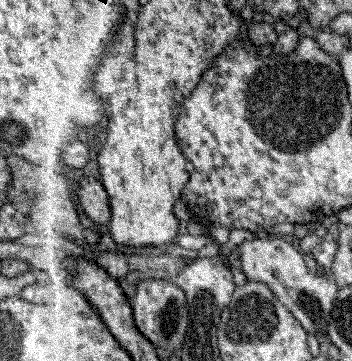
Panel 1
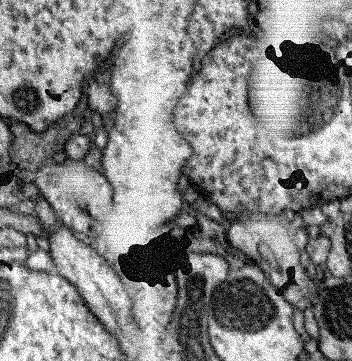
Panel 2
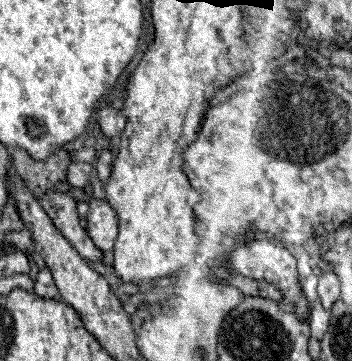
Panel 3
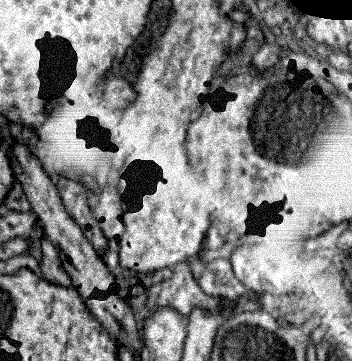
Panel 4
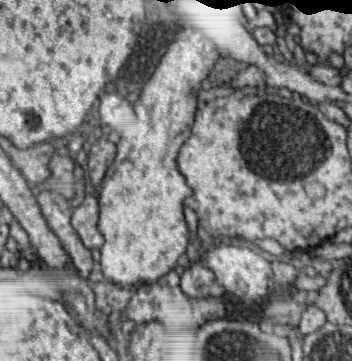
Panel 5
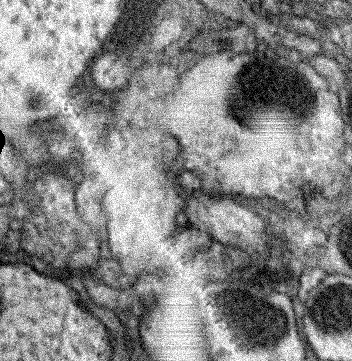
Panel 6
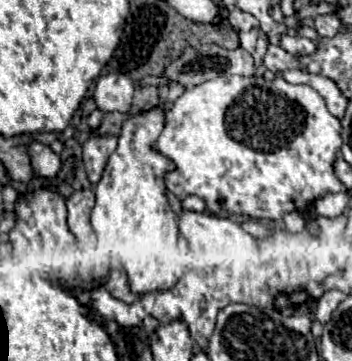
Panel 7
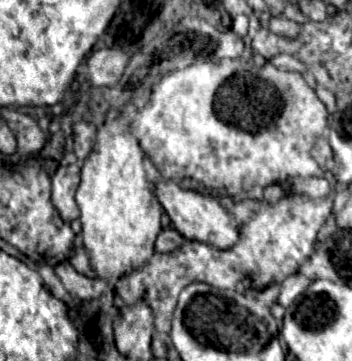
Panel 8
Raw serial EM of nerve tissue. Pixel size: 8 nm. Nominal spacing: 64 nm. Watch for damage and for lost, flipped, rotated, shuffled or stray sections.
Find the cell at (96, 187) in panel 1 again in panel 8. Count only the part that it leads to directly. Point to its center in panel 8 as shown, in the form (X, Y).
(66, 183)

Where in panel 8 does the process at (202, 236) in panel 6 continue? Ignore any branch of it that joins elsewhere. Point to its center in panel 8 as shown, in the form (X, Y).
(168, 239)

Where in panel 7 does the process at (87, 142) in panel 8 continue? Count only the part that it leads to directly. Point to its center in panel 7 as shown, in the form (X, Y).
(97, 150)

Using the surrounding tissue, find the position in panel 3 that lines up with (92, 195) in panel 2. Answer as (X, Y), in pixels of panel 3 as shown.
(98, 221)

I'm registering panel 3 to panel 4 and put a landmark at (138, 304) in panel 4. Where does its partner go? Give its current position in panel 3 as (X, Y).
(133, 317)

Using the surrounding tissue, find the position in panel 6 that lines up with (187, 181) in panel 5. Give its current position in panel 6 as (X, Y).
(181, 141)

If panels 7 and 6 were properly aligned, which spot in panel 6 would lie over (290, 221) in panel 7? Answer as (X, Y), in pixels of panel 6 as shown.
(289, 199)

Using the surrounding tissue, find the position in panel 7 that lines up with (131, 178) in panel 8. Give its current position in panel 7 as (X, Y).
(145, 201)

